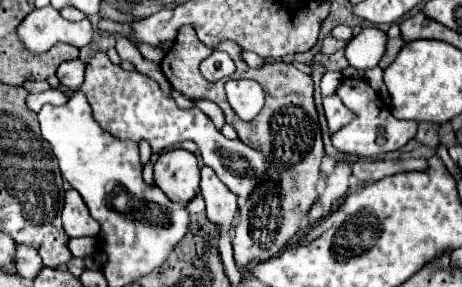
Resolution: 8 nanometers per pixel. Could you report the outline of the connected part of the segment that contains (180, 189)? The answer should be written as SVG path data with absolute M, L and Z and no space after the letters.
M183 148L167 150L155 162L155 184L163 188L173 202L187 204L199 192L199 164L193 152Z

